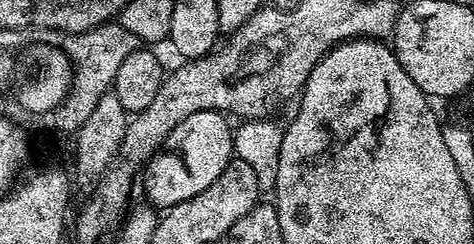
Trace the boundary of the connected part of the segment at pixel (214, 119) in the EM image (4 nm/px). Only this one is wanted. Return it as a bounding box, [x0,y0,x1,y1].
[144,110,234,210]

